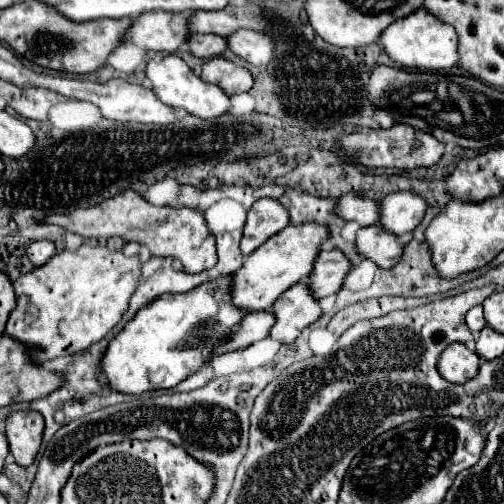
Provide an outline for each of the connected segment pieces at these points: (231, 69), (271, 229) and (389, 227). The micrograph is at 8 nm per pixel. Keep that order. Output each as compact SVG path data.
M222 56L210 58L208 62L204 62L200 78L204 82L218 84L224 92L228 92L228 96L248 92L254 84L252 74L244 66L236 66L234 62L226 60Z
M258 200L248 210L246 226L240 240L240 252L244 252L244 256L252 254L260 244L278 234L288 224L290 220L288 212L284 212L284 206L276 204L276 200Z
M394 192L380 200L380 228L390 234L404 236L420 224L426 212L426 200L412 192Z

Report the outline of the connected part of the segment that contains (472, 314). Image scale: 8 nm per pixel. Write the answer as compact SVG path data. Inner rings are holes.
M474 306L468 314L466 314L466 324L470 328L470 332L476 336L484 326L486 326L486 320L484 320L484 314L482 314L482 306Z

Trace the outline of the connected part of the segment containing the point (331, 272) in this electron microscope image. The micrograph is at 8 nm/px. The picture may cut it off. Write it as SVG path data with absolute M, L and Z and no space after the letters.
M320 250L314 260L306 286L316 300L336 294L342 286L344 276L348 274L348 270L350 270L350 264L348 264L348 260L344 260L344 256L340 256L340 252Z

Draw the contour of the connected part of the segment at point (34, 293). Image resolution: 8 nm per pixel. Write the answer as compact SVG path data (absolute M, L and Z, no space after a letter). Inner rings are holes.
M84 244L76 252L64 250L52 256L46 264L34 268L28 274L22 274L14 282L16 308L10 312L6 324L8 336L16 338L28 348L28 356L34 364L44 364L46 360L86 350L90 344L102 340L128 310L130 296L134 294L136 282L140 278L140 266L142 262L138 256L126 258L120 250L110 252L106 244L96 244L96 246Z

